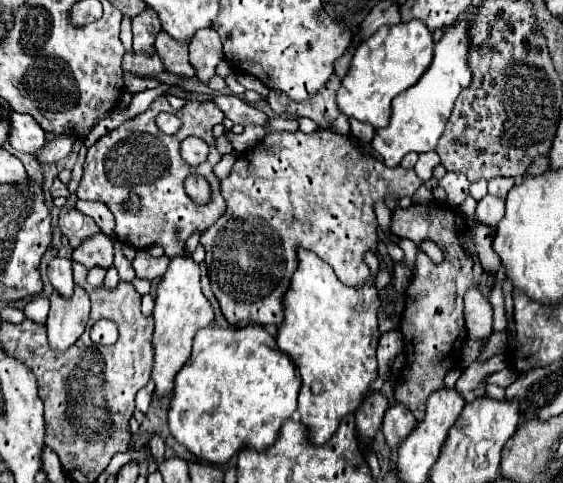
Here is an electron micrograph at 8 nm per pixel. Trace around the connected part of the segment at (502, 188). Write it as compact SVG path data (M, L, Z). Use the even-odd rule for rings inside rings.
M494 178L494 180L488 182L488 192L490 192L492 196L504 198L506 192L512 190L512 186L514 186L514 178Z

